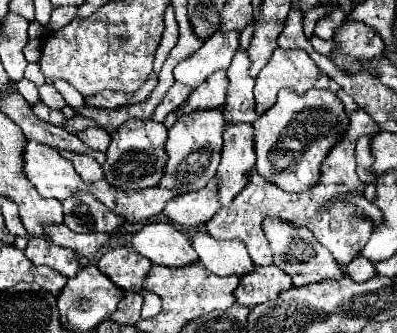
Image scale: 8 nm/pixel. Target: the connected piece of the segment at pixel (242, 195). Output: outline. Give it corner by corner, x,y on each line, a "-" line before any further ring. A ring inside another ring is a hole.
359,108
359,110
351,112
349,118
351,118
351,130
347,130
347,136
339,144
335,144
335,148
331,150
331,156
327,156
327,160
323,162
323,180
319,180
319,184
315,188
311,188
311,192
287,194
281,188
277,188
275,184
263,180
259,174
253,174
247,188
243,188
243,192
239,192
239,196
235,196
231,206
221,208
205,224
207,232
219,240
229,240
229,238
243,240
247,244
247,250
249,250
255,266
269,266
269,264
273,264
273,252
269,248
265,232
263,232
263,220
279,218
279,220
291,222
295,226
309,228
313,232
315,240
319,244
323,244
333,254
333,258
339,262
341,268
349,266
349,262
353,258
357,258
361,254
363,246
367,244
371,230
373,230
373,222
369,218
365,218
357,206
341,202
339,196
365,190
365,182
361,182
355,172
355,168
357,168
355,142
363,134
375,136
381,130
379,124
369,116
367,110

